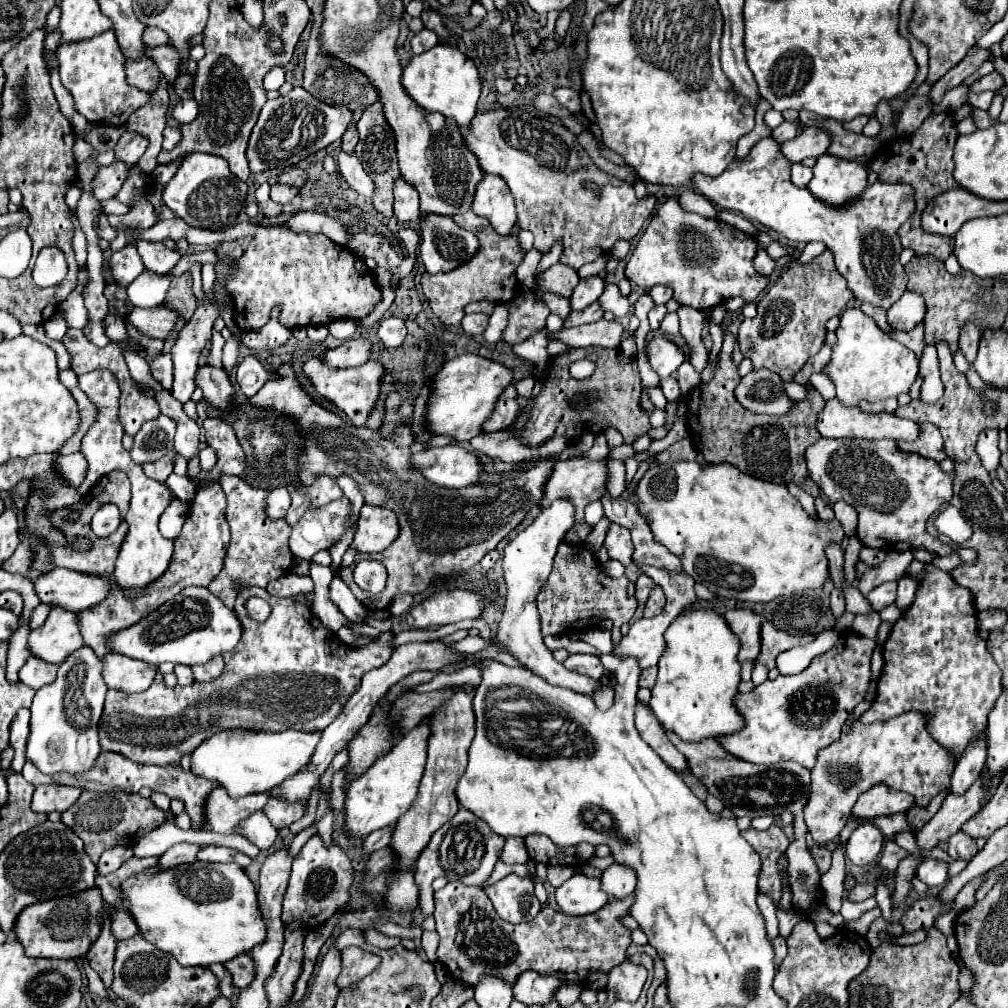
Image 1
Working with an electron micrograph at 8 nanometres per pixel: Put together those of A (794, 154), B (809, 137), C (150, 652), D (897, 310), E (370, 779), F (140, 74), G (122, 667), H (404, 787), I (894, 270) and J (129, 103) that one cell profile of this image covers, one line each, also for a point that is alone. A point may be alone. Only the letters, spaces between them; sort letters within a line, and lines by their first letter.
A B
C
D
E H
F
G
I
J

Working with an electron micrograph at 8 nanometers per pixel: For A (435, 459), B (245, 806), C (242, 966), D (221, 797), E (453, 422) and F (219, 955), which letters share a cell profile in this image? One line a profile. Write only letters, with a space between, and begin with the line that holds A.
A
B D
C
E
F

